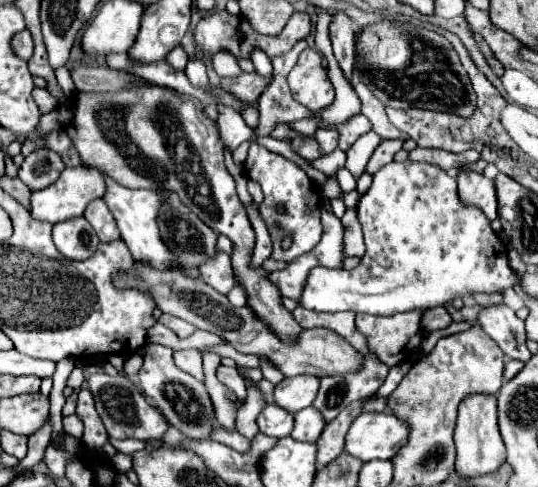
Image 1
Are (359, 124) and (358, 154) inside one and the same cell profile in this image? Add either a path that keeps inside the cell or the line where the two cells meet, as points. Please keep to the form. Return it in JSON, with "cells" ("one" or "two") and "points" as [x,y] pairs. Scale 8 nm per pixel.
{"cells":"two","points":[[346,152],[365,133],[368,133],[372,130]]}

